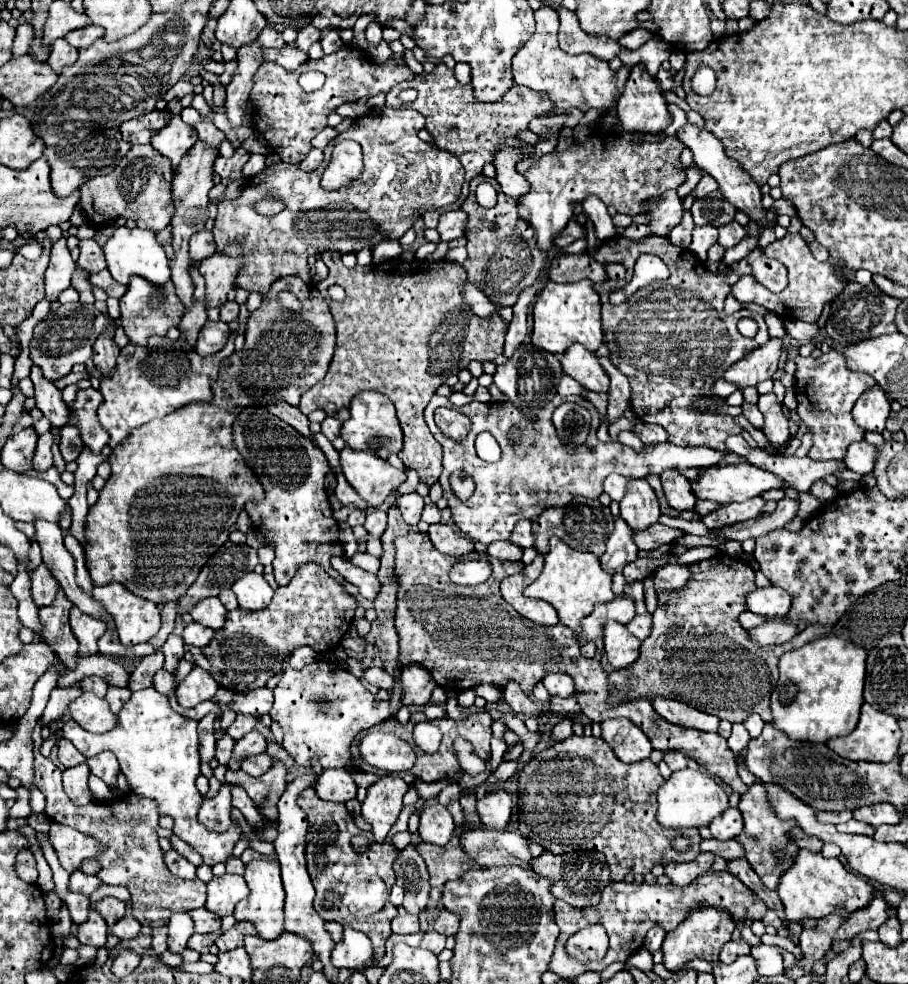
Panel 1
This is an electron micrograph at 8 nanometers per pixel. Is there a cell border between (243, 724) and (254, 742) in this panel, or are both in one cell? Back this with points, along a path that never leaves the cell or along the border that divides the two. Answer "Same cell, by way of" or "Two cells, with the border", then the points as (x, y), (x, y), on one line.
Two cells, with the border (236, 741), (239, 740), (239, 738), (243, 738), (243, 736), (246, 736), (249, 732), (252, 732), (254, 730)

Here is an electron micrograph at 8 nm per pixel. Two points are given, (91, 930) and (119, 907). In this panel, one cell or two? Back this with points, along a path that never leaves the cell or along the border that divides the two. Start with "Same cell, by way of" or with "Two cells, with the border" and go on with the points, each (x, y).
Two cells, with the border (91, 908), (99, 912), (99, 914), (105, 919), (105, 922), (107, 923), (109, 930)

